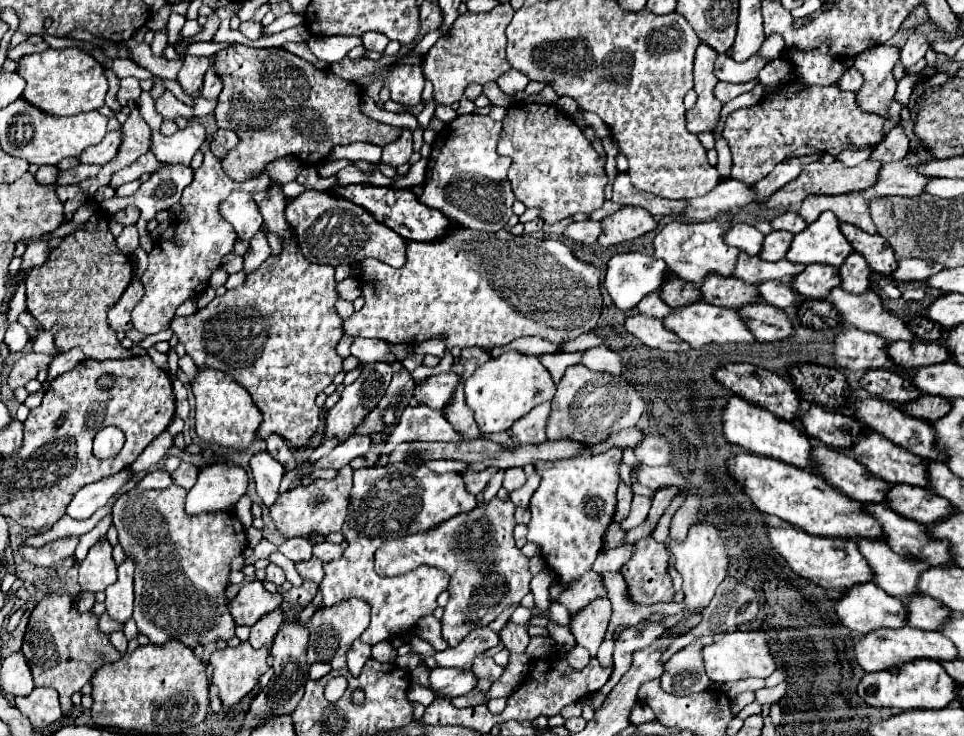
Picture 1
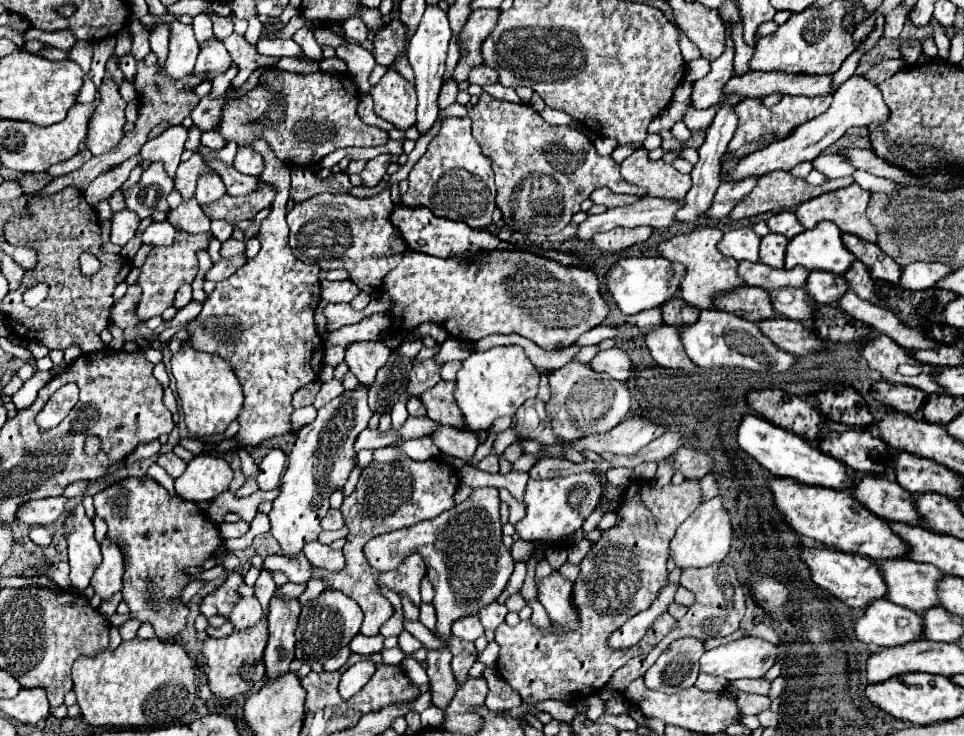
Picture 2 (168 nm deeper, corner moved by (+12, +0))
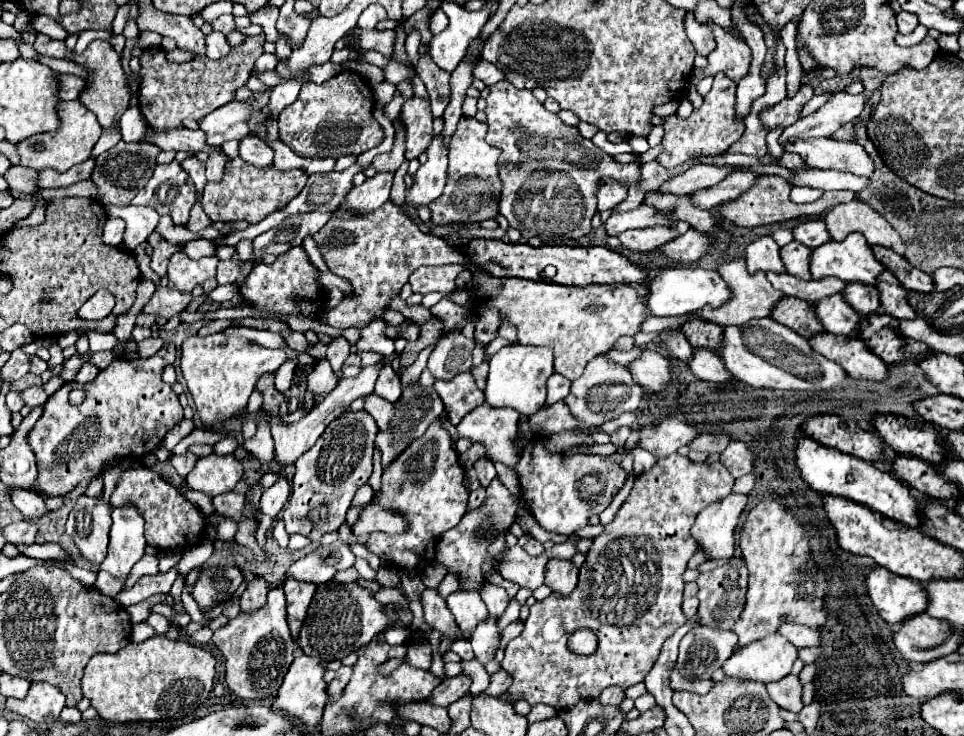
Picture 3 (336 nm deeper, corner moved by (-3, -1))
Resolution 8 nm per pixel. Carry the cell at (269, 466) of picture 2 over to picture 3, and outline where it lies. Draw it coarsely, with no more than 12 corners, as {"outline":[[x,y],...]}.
{"outline":[[280,477],[260,499],[264,515],[276,519],[288,501],[290,485]]}

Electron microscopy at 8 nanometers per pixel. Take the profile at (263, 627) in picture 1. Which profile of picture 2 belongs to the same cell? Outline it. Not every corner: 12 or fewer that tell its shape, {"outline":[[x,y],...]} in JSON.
{"outline":[[241,598],[229,620],[235,630],[261,622],[263,608],[257,598]]}

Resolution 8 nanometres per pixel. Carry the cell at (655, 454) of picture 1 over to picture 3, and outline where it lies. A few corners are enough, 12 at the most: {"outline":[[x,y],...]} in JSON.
{"outline":[[730,441],[720,455],[734,479],[754,473],[754,451]]}

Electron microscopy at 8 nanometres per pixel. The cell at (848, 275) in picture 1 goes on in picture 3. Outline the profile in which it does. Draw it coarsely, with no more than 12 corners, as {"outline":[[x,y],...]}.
{"outline":[[890,271],[878,277],[880,307],[896,319],[916,319],[906,289]]}

